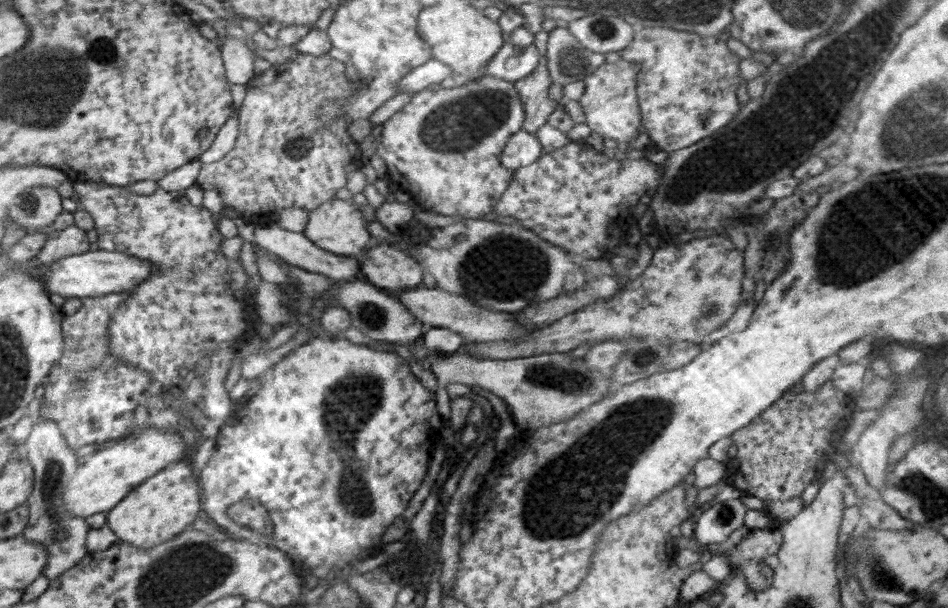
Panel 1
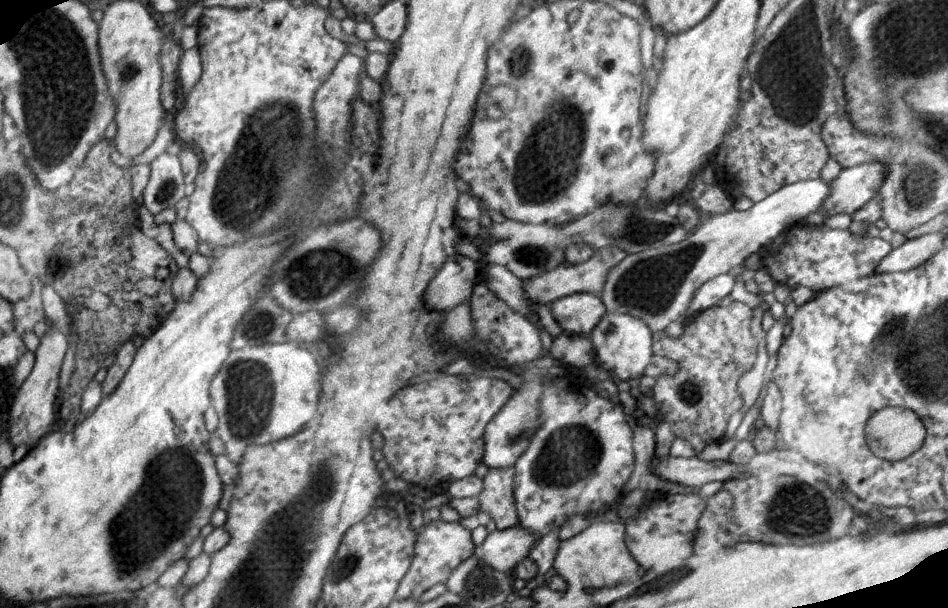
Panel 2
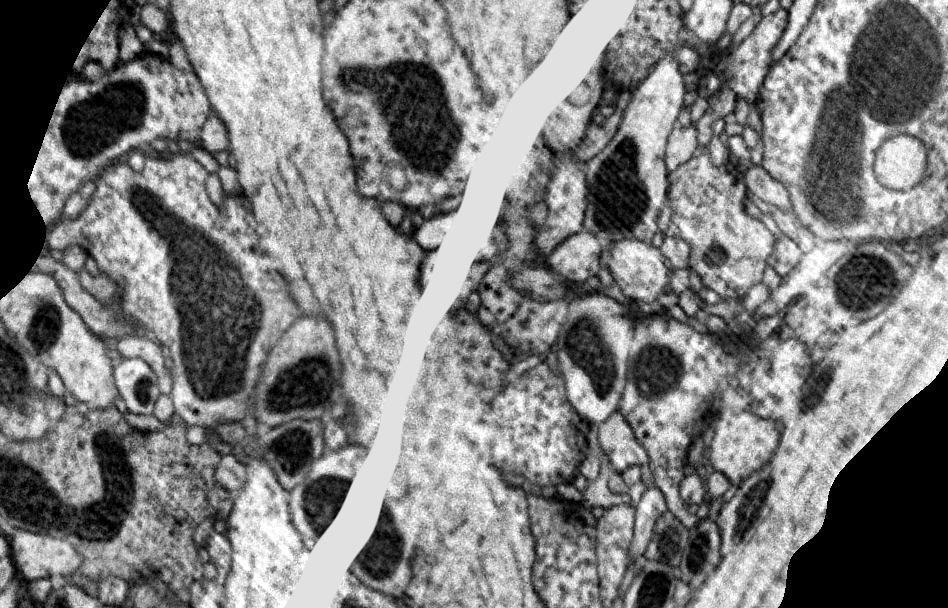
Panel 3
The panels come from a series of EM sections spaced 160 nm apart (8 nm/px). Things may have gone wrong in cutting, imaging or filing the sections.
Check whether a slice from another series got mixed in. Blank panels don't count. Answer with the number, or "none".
none

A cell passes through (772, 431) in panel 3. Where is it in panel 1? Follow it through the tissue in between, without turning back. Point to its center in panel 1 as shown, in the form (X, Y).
(461, 36)

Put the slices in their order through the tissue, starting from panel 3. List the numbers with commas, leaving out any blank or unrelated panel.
3, 2, 1

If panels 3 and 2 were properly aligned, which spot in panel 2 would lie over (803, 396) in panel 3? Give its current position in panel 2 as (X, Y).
(676, 564)

